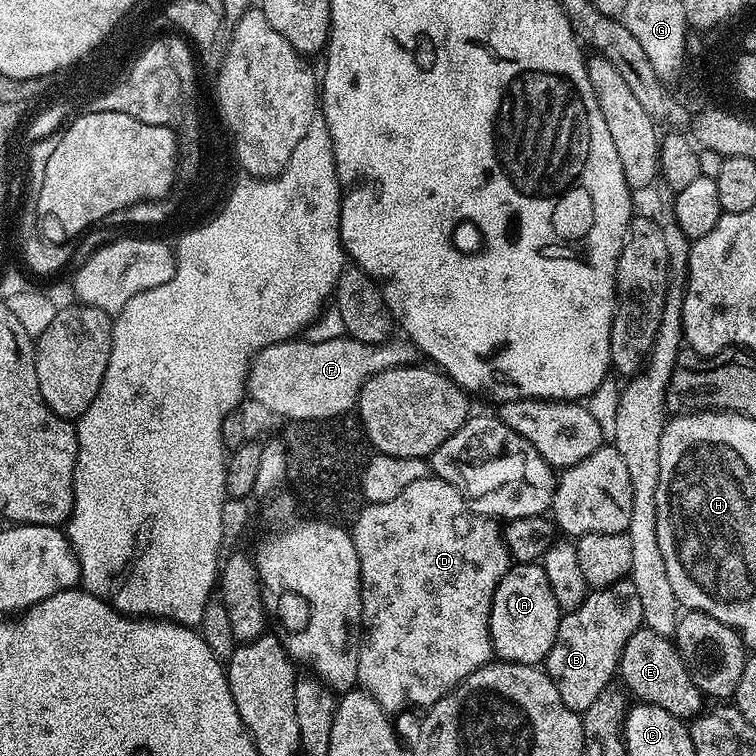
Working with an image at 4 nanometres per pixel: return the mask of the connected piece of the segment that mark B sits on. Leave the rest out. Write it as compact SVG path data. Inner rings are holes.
M631 578L614 582L610 588L589 591L580 608L561 615L554 646L550 646L546 671L554 686L558 686L562 702L566 702L570 710L584 713L598 699L598 694L610 687L620 666L622 650L626 642L630 642L630 634L643 624L642 598L638 590L634 590Z

